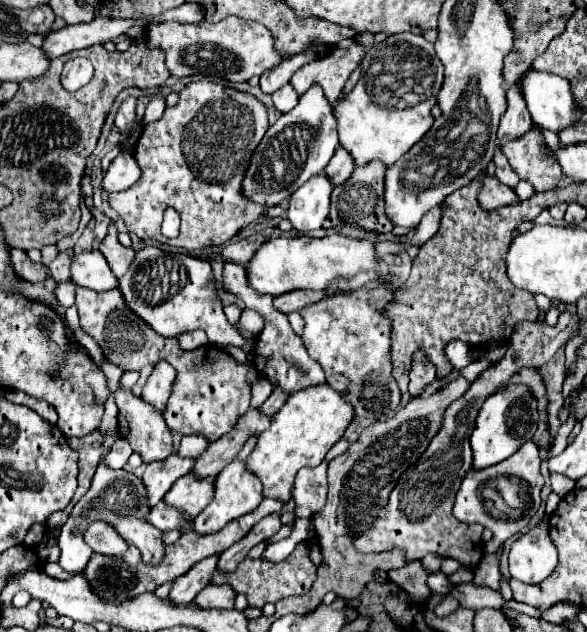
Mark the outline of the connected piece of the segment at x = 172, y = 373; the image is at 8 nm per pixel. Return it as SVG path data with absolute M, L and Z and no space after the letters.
M158 362L142 390L142 400L154 406L158 412L166 410L166 402L170 398L174 378L176 378L176 370L166 362Z

